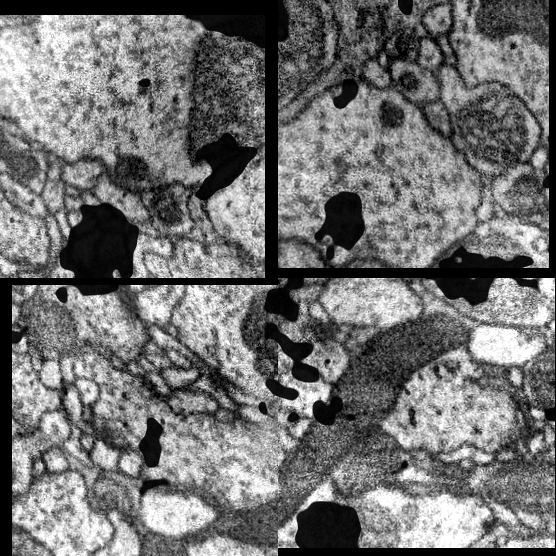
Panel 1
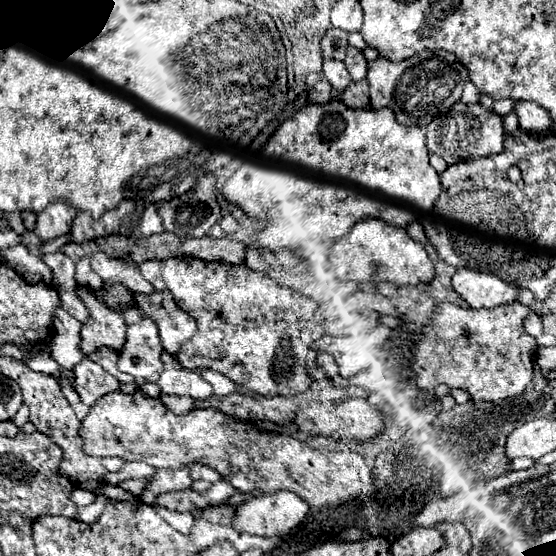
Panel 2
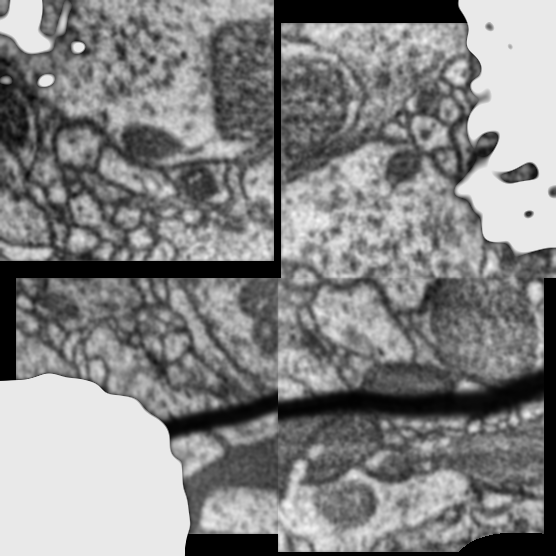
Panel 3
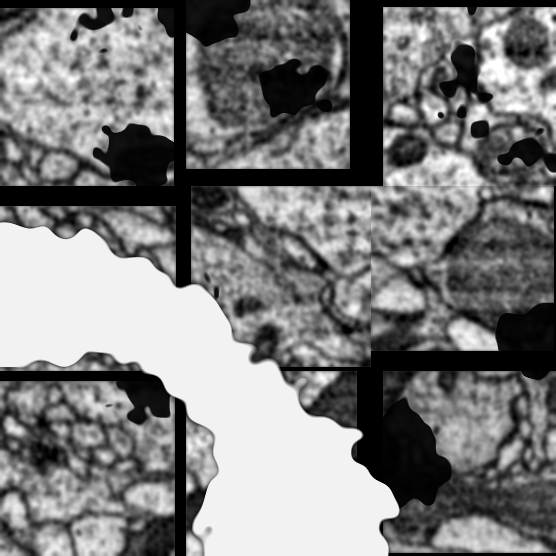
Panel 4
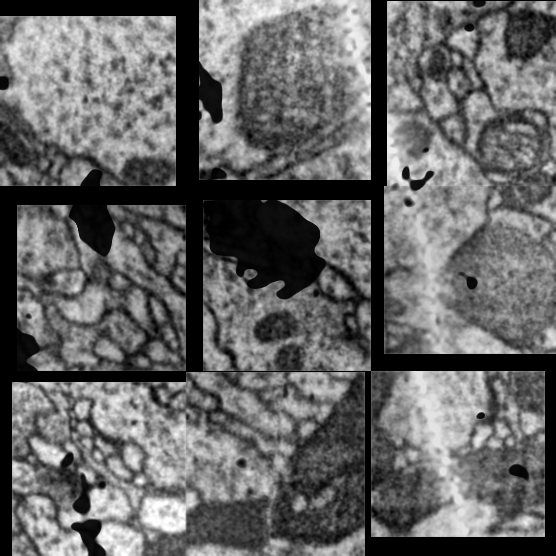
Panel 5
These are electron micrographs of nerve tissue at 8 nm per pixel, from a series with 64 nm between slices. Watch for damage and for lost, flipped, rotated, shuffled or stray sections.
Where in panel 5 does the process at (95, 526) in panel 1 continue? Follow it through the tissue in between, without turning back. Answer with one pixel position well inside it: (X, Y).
(71, 554)

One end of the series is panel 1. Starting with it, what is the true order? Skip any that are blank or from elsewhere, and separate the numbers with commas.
1, 3, 5, 4, 2

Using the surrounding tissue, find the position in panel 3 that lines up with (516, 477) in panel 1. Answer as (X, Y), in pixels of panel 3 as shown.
(484, 448)

